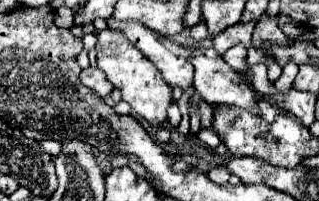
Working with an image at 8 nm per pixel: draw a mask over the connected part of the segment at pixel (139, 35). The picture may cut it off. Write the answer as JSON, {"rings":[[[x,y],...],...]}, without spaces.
{"rings":[[[107,19],[109,29],[119,29],[125,33],[127,39],[135,43],[135,47],[155,63],[155,67],[163,73],[163,79],[171,87],[187,89],[193,85],[193,65],[189,63],[189,49],[169,41],[163,35],[157,35],[155,31],[149,31],[147,27],[141,27],[141,23],[117,23],[117,19]]]}

